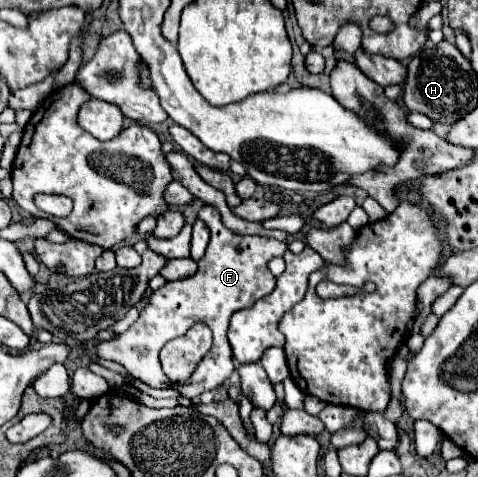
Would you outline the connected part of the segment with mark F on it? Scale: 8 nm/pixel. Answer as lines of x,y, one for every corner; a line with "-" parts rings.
204,206
198,218
202,218
212,232
206,254
198,262
198,272
190,278
166,282
160,290
152,292
148,304
140,310
138,320
126,332
116,334
112,340
100,342
96,346
100,358
120,364
132,378
138,378
152,388
166,388
174,384
168,380
168,376
160,368
158,354
162,346
168,340
186,334
192,324
196,322
206,324
214,334
214,346
204,356
198,370
186,382
178,384
178,390
184,390
184,396
190,400
200,396
206,390
218,388
234,372
236,368
234,356
226,336
230,316
246,306
252,306
254,302
258,302
260,298
264,298
266,294
274,290
276,278
272,276
266,264
270,258
282,256
286,250
286,242
278,242
262,236
238,236
230,232
222,224
218,210
212,206

